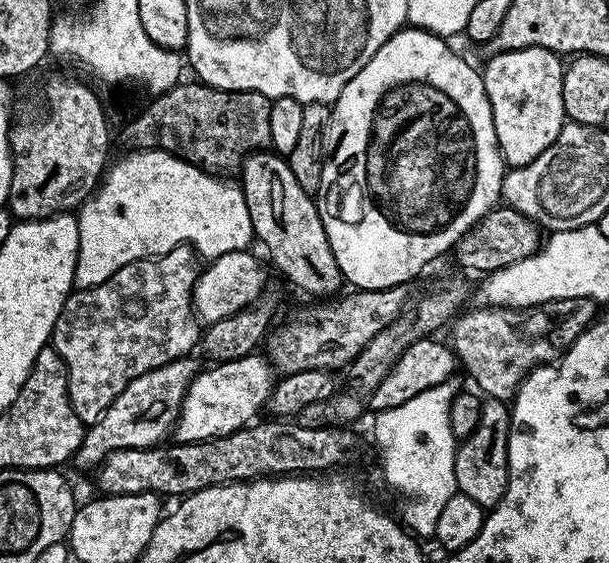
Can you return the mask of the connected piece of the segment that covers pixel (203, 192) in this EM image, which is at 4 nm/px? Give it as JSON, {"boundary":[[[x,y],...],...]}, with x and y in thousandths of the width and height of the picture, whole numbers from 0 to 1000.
{"boundary":[[[223,265],[204,270],[204,274],[204,279],[190,293],[187,288],[171,306],[156,341],[136,359],[128,373],[130,444],[126,446],[126,474],[123,476],[123,513],[151,513],[154,506],[172,503],[172,496],[179,496],[187,485],[199,481],[199,474],[205,474],[220,464],[240,464],[251,456],[264,456],[268,451],[289,442],[292,435],[314,437],[322,451],[333,460],[351,460],[383,446],[401,446],[411,437],[406,433],[415,428],[419,405],[415,405],[409,389],[409,368],[402,361],[402,346],[388,323],[384,329],[379,318],[368,318],[365,313],[342,307],[340,302],[314,291],[312,286],[302,286],[299,279],[291,279],[286,272],[278,272],[271,265]]]}

